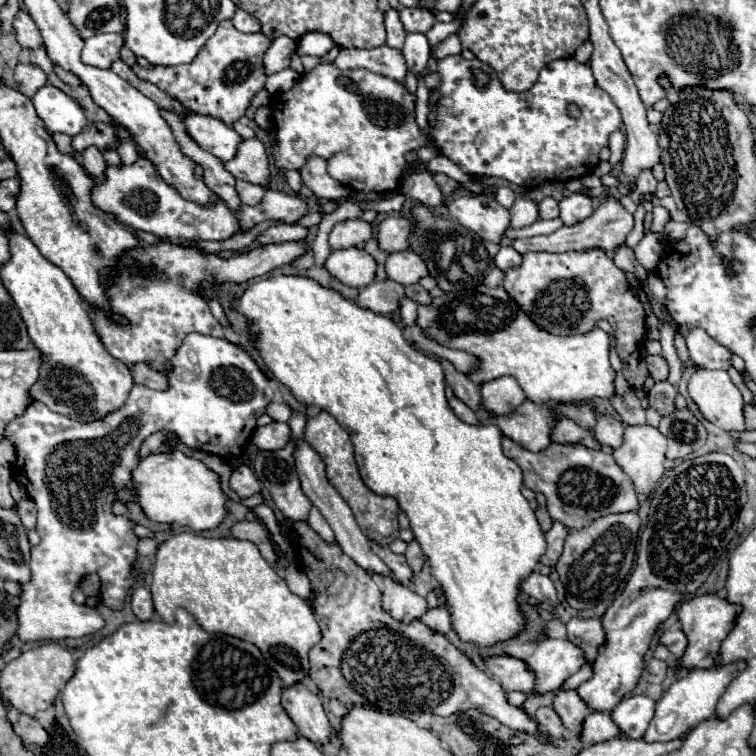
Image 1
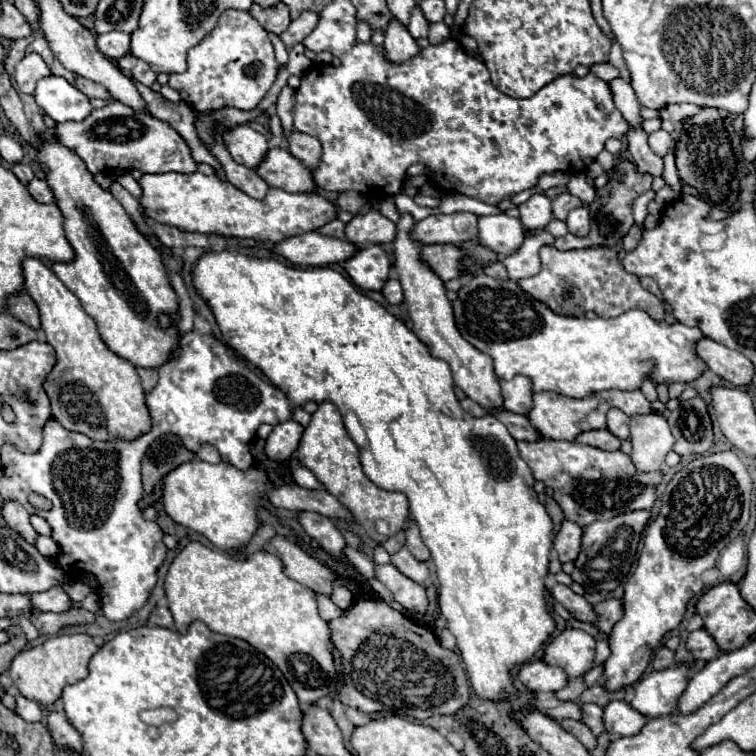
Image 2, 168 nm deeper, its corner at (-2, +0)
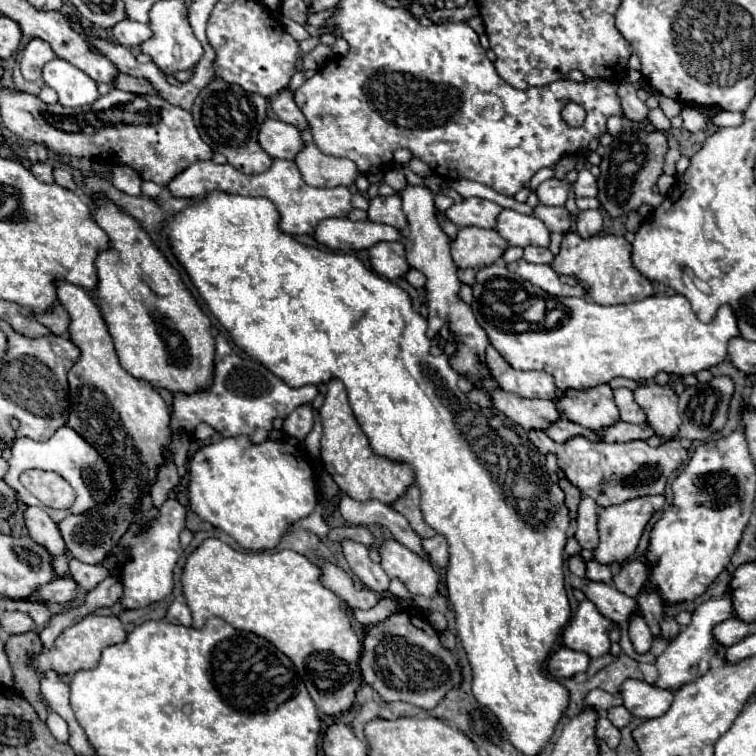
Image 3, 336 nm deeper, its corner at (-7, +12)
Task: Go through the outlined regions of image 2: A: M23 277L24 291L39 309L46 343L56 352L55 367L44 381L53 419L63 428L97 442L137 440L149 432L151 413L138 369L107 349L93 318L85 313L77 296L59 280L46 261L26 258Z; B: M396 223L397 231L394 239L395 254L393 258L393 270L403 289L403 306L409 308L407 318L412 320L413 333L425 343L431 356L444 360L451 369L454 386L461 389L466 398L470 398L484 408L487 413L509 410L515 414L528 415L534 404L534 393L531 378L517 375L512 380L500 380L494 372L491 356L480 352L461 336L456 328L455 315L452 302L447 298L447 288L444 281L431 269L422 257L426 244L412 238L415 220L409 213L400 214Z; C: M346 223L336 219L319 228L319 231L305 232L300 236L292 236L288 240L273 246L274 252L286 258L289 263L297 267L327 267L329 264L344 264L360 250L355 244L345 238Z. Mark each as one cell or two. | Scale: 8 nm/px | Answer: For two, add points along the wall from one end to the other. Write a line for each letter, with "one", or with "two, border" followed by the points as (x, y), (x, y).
A: one
B: two, border (500, 380), (500, 396), (506, 409)
C: two, border (318, 232), (331, 235), (344, 238)

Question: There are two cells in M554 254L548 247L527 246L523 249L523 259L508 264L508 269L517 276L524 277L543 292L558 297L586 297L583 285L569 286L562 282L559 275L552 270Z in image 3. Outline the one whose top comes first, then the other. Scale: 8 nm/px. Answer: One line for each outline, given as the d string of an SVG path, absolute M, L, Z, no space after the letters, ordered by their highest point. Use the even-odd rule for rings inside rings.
M527 246L523 249L523 260L538 265L551 265L554 261L554 254L548 247Z
M520 259L512 264L507 265L508 269L515 272L517 276L524 277L535 287L540 288L543 292L558 297L586 297L587 290L583 285L578 284L569 286L562 282L559 275L552 270L551 265L538 265L526 262Z

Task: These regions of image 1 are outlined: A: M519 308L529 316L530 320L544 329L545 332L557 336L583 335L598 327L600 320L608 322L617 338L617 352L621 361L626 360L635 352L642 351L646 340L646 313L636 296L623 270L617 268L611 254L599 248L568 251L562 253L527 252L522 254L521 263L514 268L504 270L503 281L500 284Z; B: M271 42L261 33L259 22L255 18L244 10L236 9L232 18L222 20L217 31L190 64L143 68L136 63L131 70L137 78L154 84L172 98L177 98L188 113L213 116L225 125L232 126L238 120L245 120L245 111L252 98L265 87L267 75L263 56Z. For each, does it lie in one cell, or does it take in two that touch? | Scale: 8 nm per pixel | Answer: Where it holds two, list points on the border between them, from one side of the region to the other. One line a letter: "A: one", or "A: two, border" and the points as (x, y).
A: one
B: two, border (230, 19), (232, 24), (240, 31), (259, 31)

